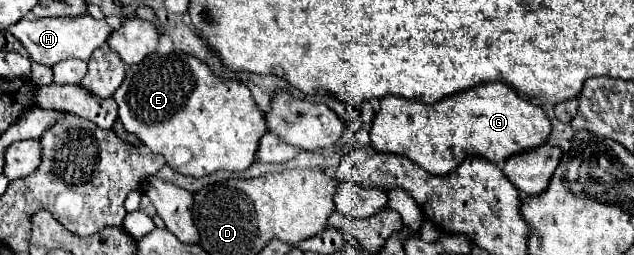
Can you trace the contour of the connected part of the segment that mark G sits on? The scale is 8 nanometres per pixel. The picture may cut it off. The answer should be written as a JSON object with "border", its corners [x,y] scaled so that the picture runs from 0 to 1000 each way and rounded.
{"border":[[[765,325],[699,380],[683,412],[610,373],[585,490],[585,569],[651,624],[683,686],[705,686],[737,616],[759,616],[793,647],[806,608],[856,569],[869,529],[869,475],[856,420],[831,404],[797,325]]]}

